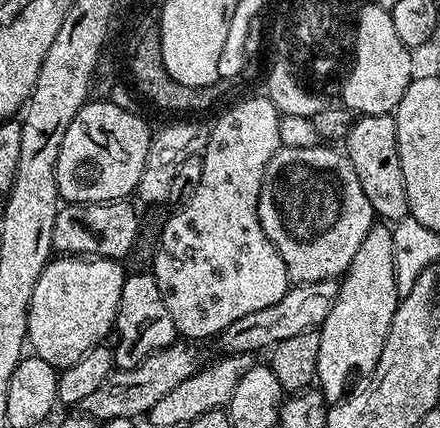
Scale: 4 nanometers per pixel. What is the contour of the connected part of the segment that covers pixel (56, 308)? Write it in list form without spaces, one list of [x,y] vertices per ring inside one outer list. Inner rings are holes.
[[[58,255],[47,261],[40,279],[36,279],[36,291],[32,291],[32,303],[28,307],[26,339],[33,356],[44,359],[44,363],[61,371],[84,359],[92,347],[103,344],[109,333],[111,336],[118,319],[120,295],[128,276],[127,270],[118,265],[121,264],[117,260],[108,257],[87,259],[77,255]]]

